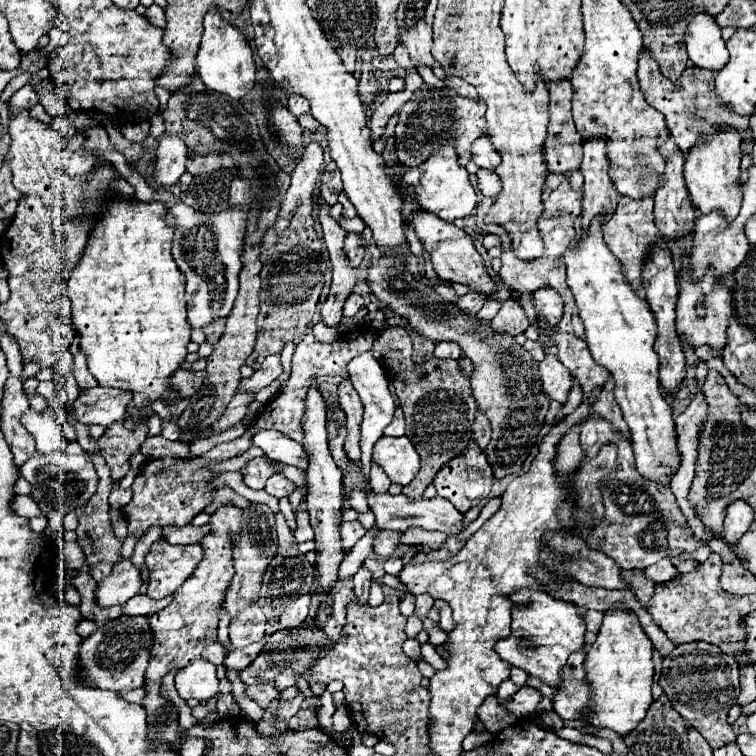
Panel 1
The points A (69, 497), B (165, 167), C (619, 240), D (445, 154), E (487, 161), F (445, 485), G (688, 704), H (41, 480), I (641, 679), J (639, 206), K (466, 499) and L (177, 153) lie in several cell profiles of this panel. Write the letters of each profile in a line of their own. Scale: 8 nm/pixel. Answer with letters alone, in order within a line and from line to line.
A H
B L
C J
D
E
F K
G
I

